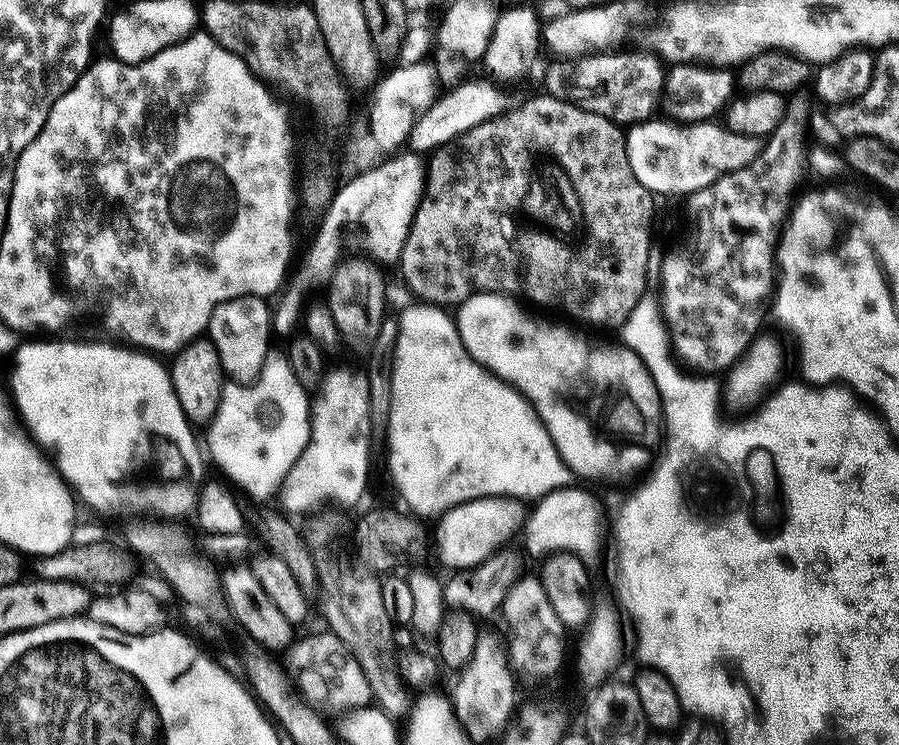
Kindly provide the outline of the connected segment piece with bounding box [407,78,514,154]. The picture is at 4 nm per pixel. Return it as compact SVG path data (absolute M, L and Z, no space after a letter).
M461 79L449 90L445 96L437 95L417 115L416 123L412 126L407 143L411 151L417 154L426 154L431 150L449 145L452 141L459 139L459 136L469 132L474 126L493 120L494 117L502 115L513 107L514 100L508 97L508 92L495 79L488 80L464 80Z

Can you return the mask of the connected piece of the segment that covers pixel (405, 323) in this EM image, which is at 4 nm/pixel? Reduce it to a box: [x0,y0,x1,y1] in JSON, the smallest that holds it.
[386,302,574,518]

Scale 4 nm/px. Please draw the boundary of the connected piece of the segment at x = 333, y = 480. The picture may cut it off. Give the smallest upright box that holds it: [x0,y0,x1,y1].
[278,368,370,516]

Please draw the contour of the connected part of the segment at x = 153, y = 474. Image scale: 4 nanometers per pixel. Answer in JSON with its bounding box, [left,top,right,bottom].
[8,338,206,522]

